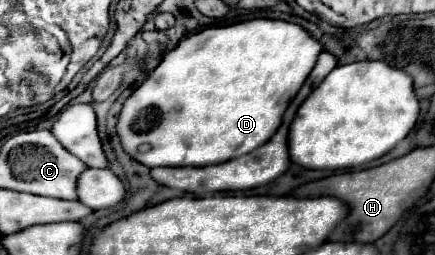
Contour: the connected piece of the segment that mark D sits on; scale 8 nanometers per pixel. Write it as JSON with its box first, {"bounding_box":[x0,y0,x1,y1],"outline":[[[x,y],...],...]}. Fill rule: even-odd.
{"bounding_box":[117,18,323,168],"outline":[[[255,18],[255,20],[237,22],[237,24],[229,24],[229,26],[211,26],[211,28],[197,32],[197,34],[191,34],[191,36],[183,38],[177,44],[177,48],[173,48],[171,52],[167,52],[163,56],[161,64],[147,76],[147,80],[123,104],[123,110],[121,110],[119,122],[117,122],[117,134],[121,138],[121,146],[131,158],[135,158],[137,162],[141,162],[149,168],[155,168],[155,166],[209,166],[209,164],[239,158],[241,154],[247,154],[247,152],[255,150],[257,146],[265,144],[275,134],[275,130],[281,126],[281,118],[283,118],[283,112],[285,112],[289,100],[301,90],[301,86],[305,84],[313,66],[317,64],[317,58],[321,52],[323,52],[323,44],[319,40],[309,36],[307,30],[303,30],[301,26],[285,22],[285,20]],[[143,144],[149,144],[151,148],[147,152],[141,152]]]}

